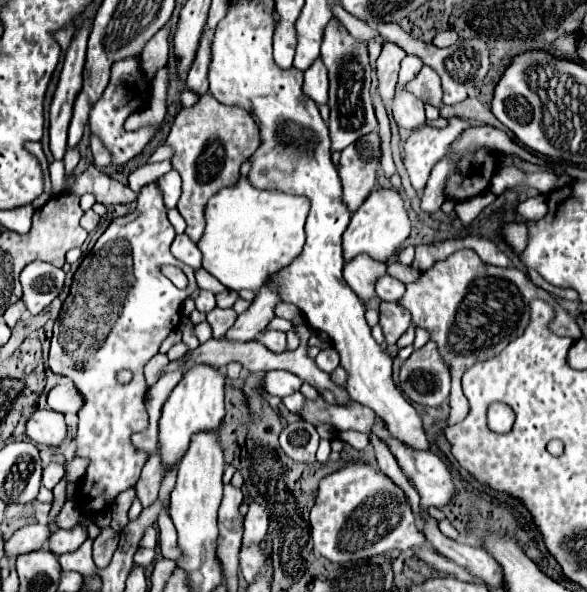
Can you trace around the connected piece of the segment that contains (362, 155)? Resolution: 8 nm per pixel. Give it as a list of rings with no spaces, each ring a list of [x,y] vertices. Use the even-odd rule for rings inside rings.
[[[366,134],[362,136],[360,140],[352,142],[350,146],[346,146],[342,150],[342,156],[340,156],[340,166],[338,166],[338,174],[342,178],[342,198],[344,202],[348,204],[350,212],[358,210],[362,206],[362,202],[370,196],[370,192],[374,190],[374,184],[376,184],[376,170],[380,166],[380,156],[382,156],[382,150],[380,150],[380,134]]]

